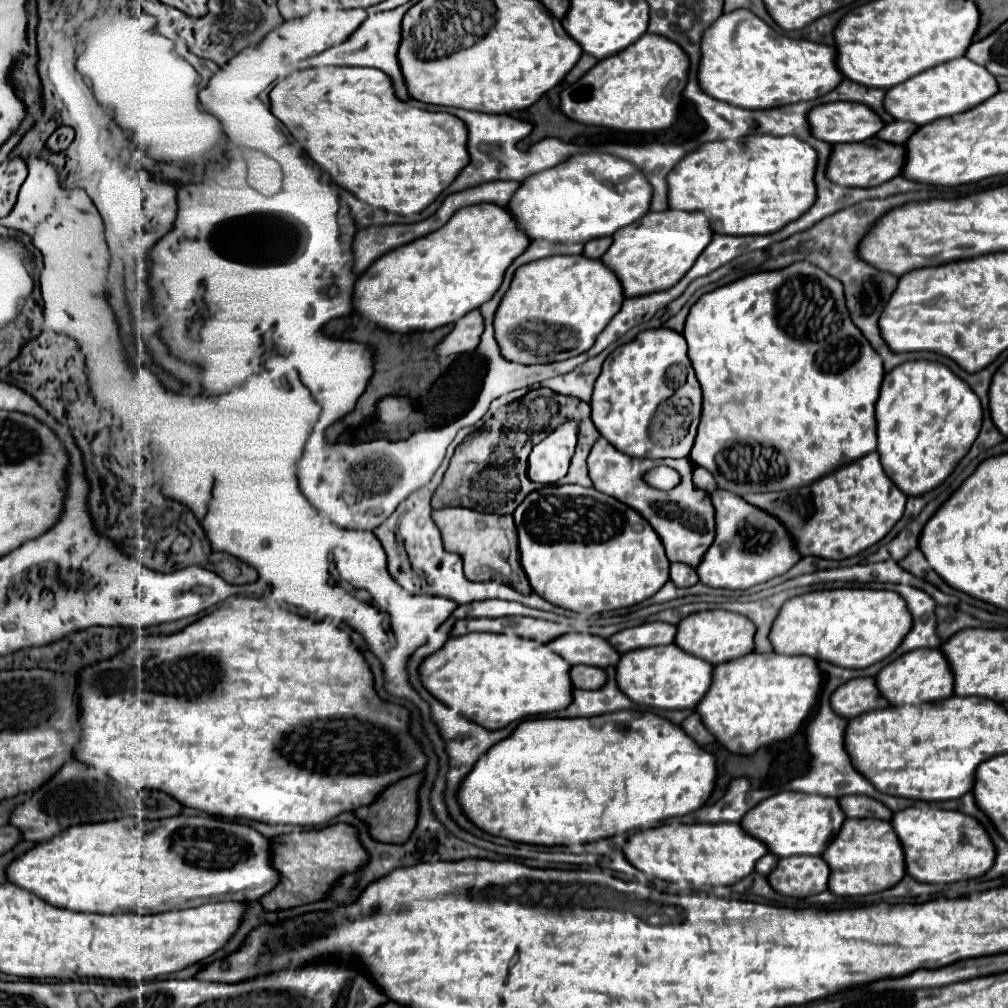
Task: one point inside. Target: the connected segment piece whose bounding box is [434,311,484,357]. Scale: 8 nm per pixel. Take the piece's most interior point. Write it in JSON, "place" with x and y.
{"place":[464,338]}

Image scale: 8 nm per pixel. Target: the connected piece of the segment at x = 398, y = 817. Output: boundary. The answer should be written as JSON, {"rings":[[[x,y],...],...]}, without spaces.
{"rings":[[[424,773],[404,777],[396,783],[392,783],[390,787],[386,787],[372,805],[362,805],[354,811],[354,815],[360,821],[370,825],[370,837],[372,839],[382,841],[382,843],[404,843],[404,841],[408,841],[410,833],[416,827],[416,813],[418,813],[416,791],[418,791],[422,779],[424,779]]]}

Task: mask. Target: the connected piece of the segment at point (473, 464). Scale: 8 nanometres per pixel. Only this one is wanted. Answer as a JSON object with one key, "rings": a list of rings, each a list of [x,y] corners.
{"rings":[[[532,389],[522,399],[512,401],[498,409],[492,419],[470,433],[458,447],[450,461],[448,471],[444,473],[442,485],[436,489],[432,497],[432,509],[442,507],[468,507],[482,513],[512,513],[522,503],[522,499],[536,489],[536,483],[528,479],[528,455],[530,449],[542,441],[548,431],[554,431],[564,421],[578,423],[578,445],[572,457],[568,475],[560,479],[560,483],[578,483],[584,487],[592,487],[586,469],[586,457],[600,437],[594,421],[590,417],[590,405],[576,401],[574,397],[558,395],[550,389]]]}

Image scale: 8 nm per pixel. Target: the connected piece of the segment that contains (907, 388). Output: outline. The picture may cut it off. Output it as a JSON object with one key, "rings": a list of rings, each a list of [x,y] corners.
{"rings":[[[908,361],[886,373],[880,399],[876,403],[878,423],[878,453],[886,475],[906,493],[924,495],[938,487],[958,465],[958,461],[970,451],[982,427],[982,407],[976,393],[966,381],[954,375],[940,361]]]}

